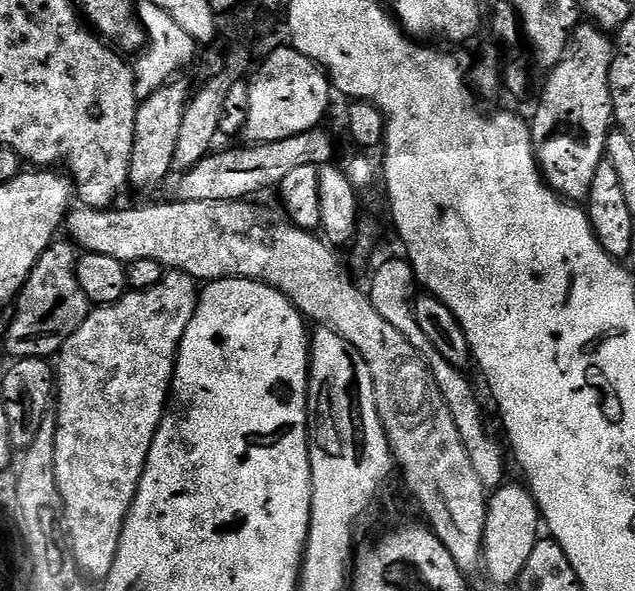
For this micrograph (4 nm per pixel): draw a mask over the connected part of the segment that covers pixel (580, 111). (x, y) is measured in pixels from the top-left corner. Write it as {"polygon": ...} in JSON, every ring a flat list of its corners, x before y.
{"polygon":[[582,21,574,30,573,46,560,65,545,76,546,88,530,123,530,135,536,144,538,170,546,186,563,200,586,201,596,169,606,159,606,142,614,123,610,74,616,43,601,27]]}

